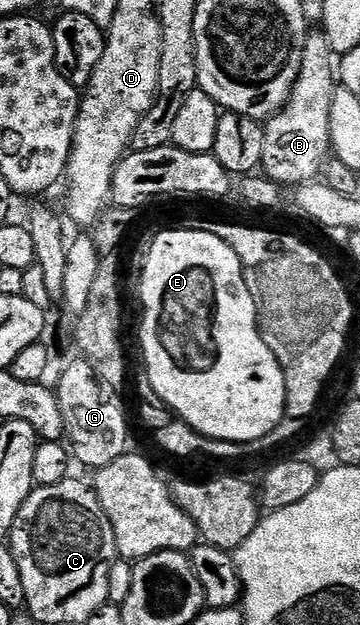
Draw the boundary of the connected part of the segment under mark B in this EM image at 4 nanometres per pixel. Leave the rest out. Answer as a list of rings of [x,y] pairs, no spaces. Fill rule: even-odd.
[[[311,32],[304,43],[300,71],[288,103],[276,116],[265,122],[264,155],[260,169],[279,186],[297,187],[315,180],[328,160],[331,152],[329,116],[336,88],[336,65],[330,60],[332,54],[325,33]]]

